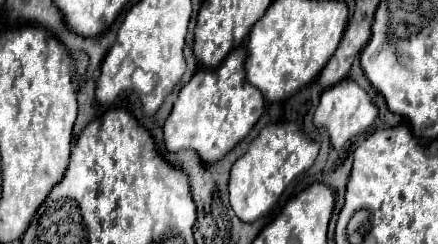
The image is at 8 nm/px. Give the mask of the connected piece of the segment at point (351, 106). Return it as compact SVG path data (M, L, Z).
M344 79L338 85L332 85L330 89L326 89L320 97L320 105L314 113L314 125L316 127L326 127L332 147L338 151L342 149L350 137L356 137L360 133L364 133L376 119L378 115L378 107L372 103L372 99L368 97L368 93L352 79Z

